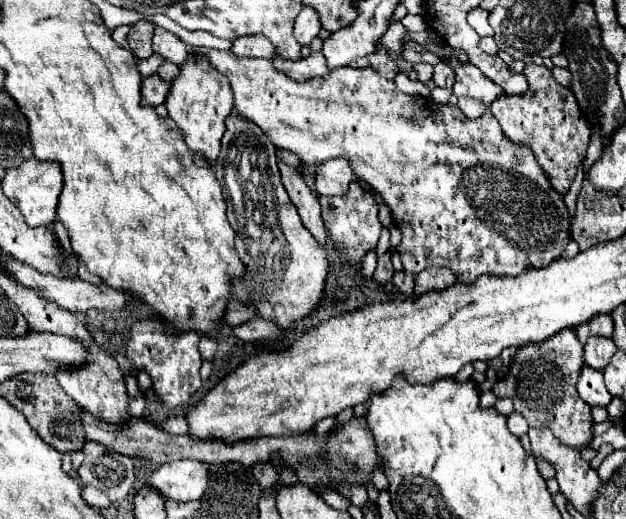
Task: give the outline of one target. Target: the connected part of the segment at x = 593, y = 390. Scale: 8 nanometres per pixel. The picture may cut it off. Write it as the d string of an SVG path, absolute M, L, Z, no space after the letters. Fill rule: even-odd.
M584 366L580 380L578 380L578 394L582 396L582 400L586 400L590 406L608 406L610 404L610 392L604 384L604 376L602 372Z

